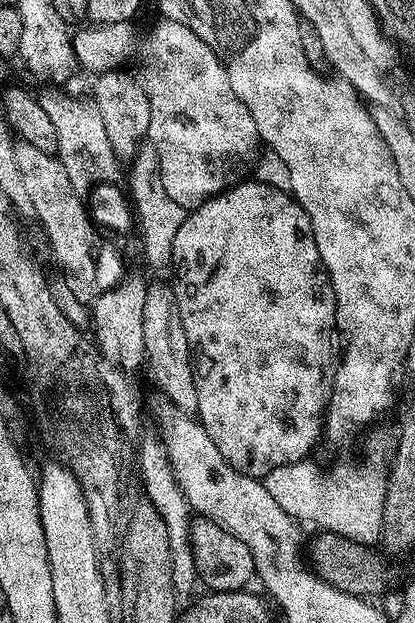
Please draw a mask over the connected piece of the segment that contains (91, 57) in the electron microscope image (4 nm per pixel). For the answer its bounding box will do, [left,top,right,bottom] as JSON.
[72,17,263,208]

